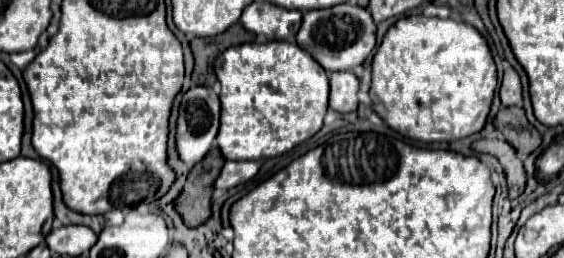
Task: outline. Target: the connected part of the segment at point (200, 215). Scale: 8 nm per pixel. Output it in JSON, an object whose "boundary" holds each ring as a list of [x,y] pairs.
{"boundary":[[[212,145],[210,153],[202,161],[198,161],[198,165],[190,169],[184,191],[176,199],[176,209],[180,211],[188,227],[198,227],[210,219],[212,189],[214,189],[214,181],[218,179],[224,163],[226,159],[222,157],[220,149]]]}

